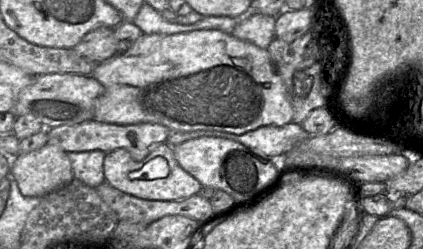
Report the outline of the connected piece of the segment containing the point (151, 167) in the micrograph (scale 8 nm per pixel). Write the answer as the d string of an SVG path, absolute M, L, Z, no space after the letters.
M168 143L154 145L141 161L135 161L126 149L106 153L104 159L105 181L116 189L146 200L175 201L198 193L201 184L184 171L175 159L173 146Z

